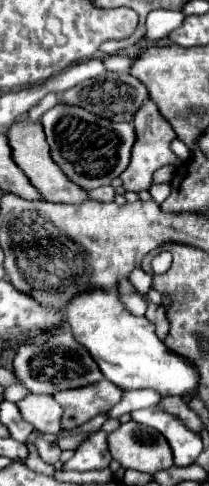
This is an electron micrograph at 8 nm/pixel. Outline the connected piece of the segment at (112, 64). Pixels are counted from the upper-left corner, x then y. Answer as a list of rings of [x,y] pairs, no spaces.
[[[114,54],[114,56],[104,56],[104,66],[106,66],[106,70],[116,70],[116,72],[128,72],[130,70],[130,66],[132,66],[132,58],[128,58],[128,56],[118,56],[118,54]]]

